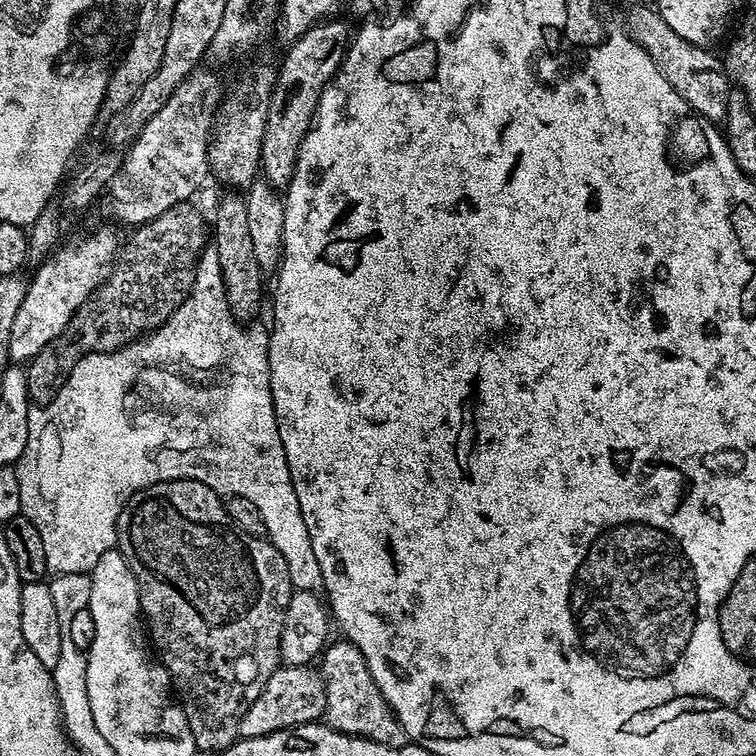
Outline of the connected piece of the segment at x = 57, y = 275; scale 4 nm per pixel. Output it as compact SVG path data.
M96 232L77 244L66 244L57 247L50 258L35 269L36 277L30 280L22 306L18 306L18 314L14 314L14 326L10 326L9 361L27 362L46 346L46 342L54 342L54 338L66 330L78 306L104 282L118 255L118 243L112 232Z

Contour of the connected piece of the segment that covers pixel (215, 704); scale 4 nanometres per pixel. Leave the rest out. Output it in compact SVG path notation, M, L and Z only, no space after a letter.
M160 480L154 486L135 492L125 502L118 514L116 543L118 551L126 558L136 579L140 595L140 611L146 621L147 631L150 633L151 647L164 669L168 671L168 677L172 680L172 687L178 697L178 703L186 714L186 722L190 726L190 734L194 738L197 749L201 753L223 753L224 749L236 743L240 736L242 714L246 714L246 710L250 710L254 698L258 698L258 694L262 694L270 674L282 664L280 658L282 622L286 614L286 606L294 591L290 582L290 573L286 571L286 558L282 558L282 554L278 554L278 550L272 545L271 540L251 536L238 530L238 526L234 526L234 522L228 517L228 509L221 496L214 490L210 490L210 486L197 480Z

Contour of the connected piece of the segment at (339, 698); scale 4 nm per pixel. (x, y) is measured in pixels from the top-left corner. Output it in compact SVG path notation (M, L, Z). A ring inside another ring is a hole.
M343 638L337 640L337 644L332 642L325 647L318 664L318 671L324 680L326 692L323 719L328 727L391 748L401 748L409 743L406 730L393 714L382 690L378 690L370 674L370 666L366 666L366 658L362 658L362 654L348 640Z

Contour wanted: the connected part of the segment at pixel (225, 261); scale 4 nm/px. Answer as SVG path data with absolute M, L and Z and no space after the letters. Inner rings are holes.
M228 194L216 204L216 221L210 224L210 240L222 266L222 278L226 286L226 302L236 319L244 322L260 308L260 283L266 280L265 273L258 266L254 245L250 239L250 225L246 218L246 202L240 194Z

